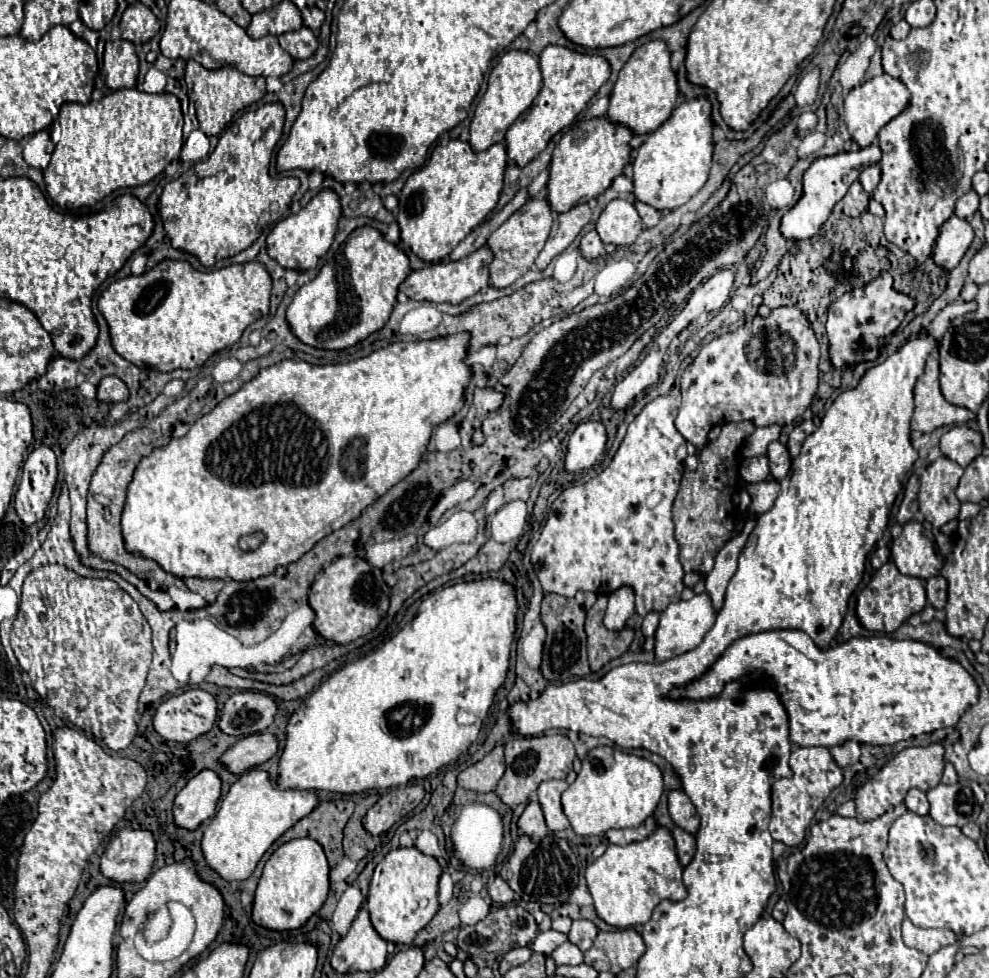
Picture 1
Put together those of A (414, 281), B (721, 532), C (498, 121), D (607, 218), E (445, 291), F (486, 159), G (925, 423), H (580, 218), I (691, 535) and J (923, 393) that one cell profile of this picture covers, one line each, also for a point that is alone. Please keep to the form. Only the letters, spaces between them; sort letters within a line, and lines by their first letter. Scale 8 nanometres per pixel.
A E
B I
C
D
F
G J
H

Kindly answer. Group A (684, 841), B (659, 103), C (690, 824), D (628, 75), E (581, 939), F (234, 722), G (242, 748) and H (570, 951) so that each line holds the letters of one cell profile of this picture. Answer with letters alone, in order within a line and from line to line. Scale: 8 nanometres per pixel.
A
B D
C
E
F
G
H

